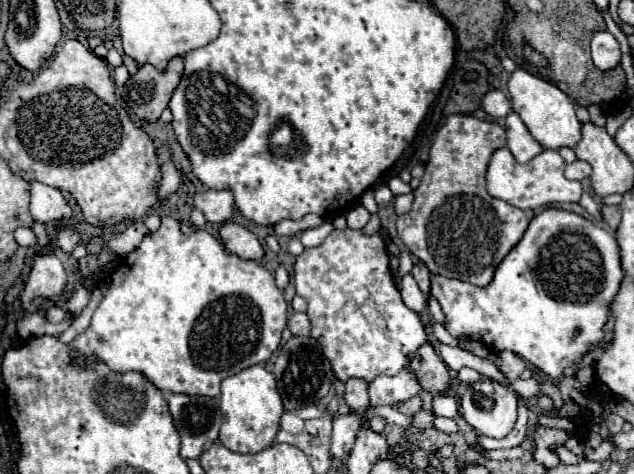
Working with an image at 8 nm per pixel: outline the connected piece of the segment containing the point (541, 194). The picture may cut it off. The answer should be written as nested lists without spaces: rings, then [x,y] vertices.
[[[500,148],[492,154],[488,162],[486,172],[486,188],[488,194],[494,198],[500,198],[520,210],[536,210],[546,208],[556,202],[578,202],[582,194],[580,182],[566,180],[564,176],[564,160],[556,150],[544,150],[536,158],[532,158],[528,164],[518,164],[508,148]]]

